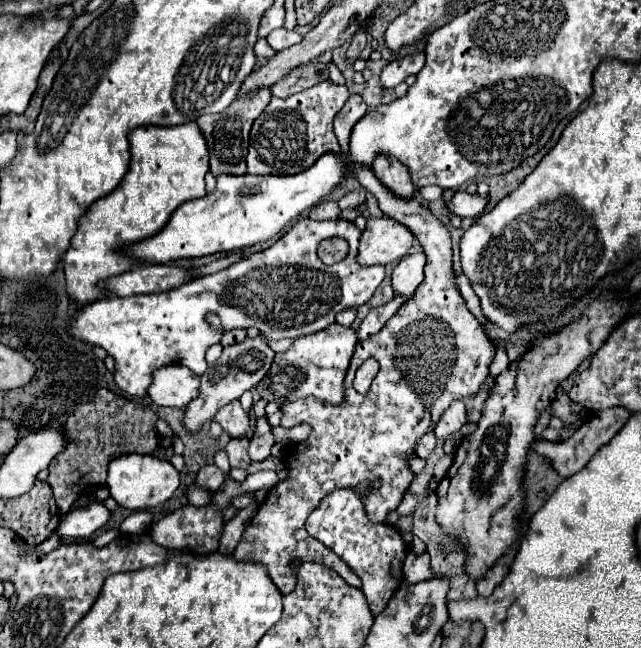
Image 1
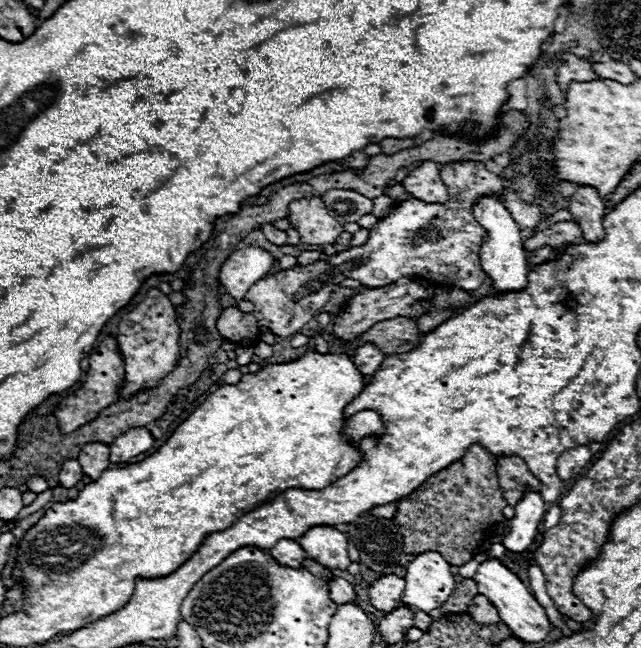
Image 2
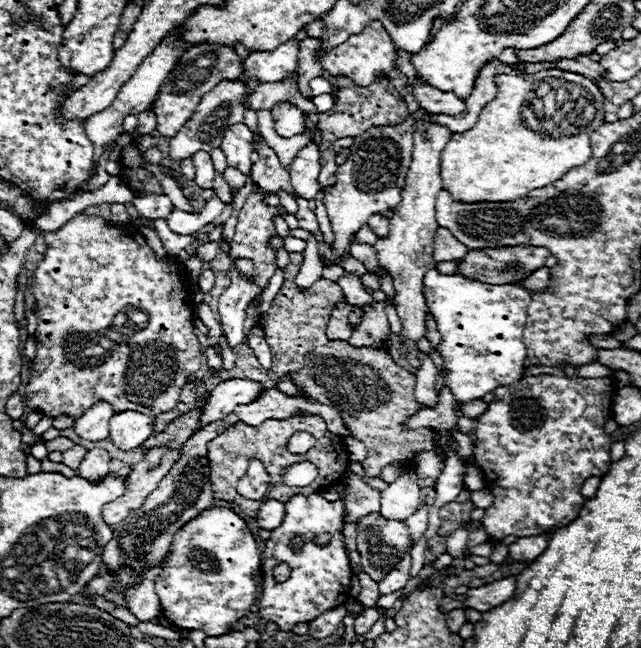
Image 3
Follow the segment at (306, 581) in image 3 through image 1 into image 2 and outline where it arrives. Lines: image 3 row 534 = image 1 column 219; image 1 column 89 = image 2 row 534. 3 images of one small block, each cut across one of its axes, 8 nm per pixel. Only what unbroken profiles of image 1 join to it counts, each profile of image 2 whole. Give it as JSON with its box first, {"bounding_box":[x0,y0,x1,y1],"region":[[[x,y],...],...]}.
{"bounding_box":[296,526,350,570],"region":[[[316,526],[308,530],[304,536],[300,536],[296,542],[304,548],[308,558],[316,560],[324,568],[346,570],[350,566],[346,550],[348,540],[342,532],[338,532],[332,526]]]}

